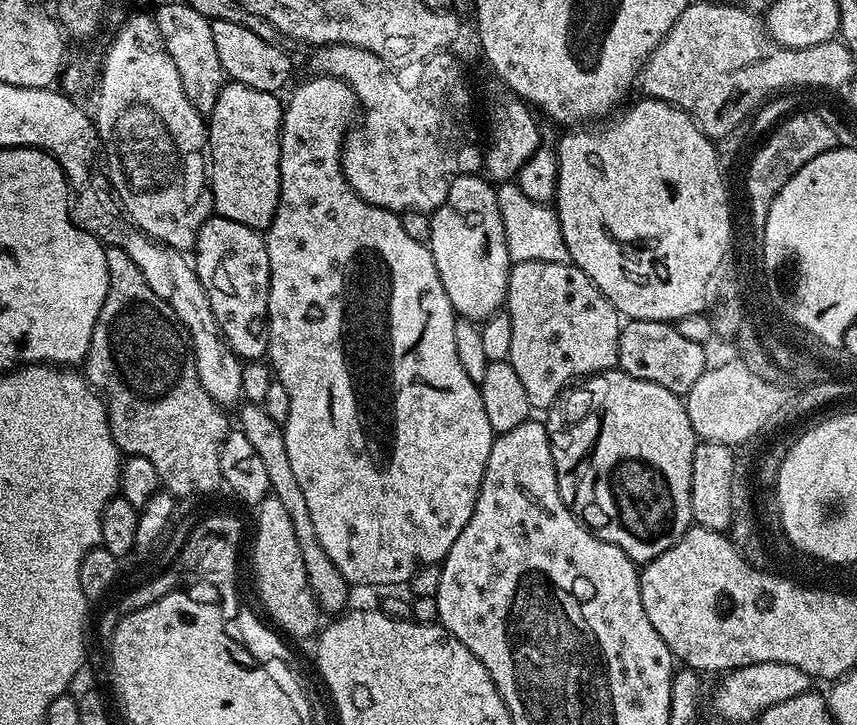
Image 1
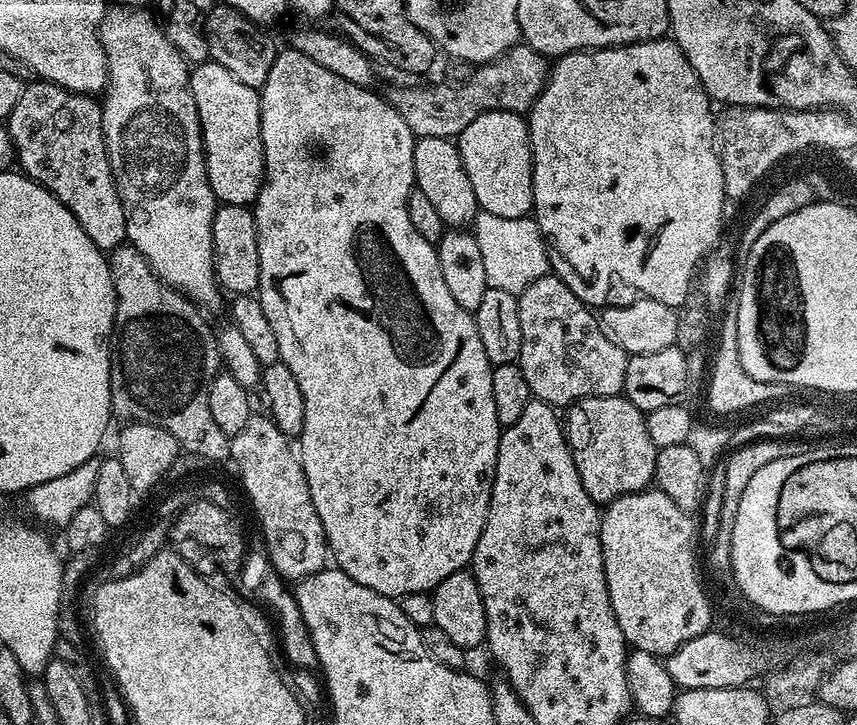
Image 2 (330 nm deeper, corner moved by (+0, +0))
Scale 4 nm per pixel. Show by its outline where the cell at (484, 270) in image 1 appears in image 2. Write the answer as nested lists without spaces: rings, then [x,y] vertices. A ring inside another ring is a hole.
[[[419,137],[414,146],[414,178],[414,187],[426,194],[449,229],[460,230],[475,221],[478,205],[474,198],[474,186],[470,186],[470,177],[466,174],[466,166],[455,139]]]

